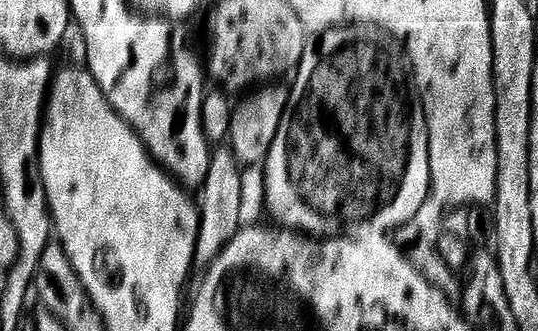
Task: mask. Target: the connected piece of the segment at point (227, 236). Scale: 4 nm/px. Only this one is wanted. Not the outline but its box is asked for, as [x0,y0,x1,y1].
[195,148,243,268]

